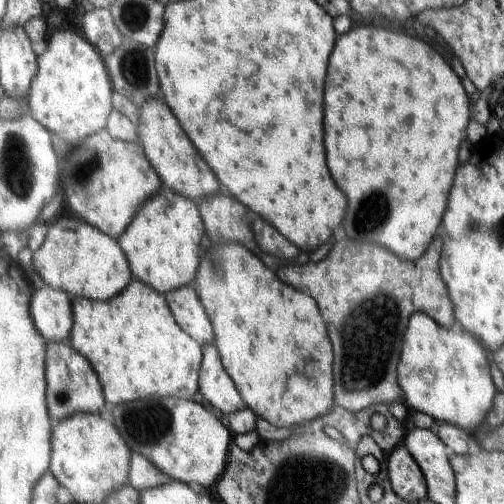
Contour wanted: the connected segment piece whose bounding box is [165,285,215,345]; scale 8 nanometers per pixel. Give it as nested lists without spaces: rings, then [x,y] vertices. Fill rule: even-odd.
[[[193,285],[180,287],[165,294],[178,326],[199,345],[214,345],[215,332]]]

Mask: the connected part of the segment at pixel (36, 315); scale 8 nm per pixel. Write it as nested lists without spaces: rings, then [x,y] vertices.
[[[44,284],[35,290],[30,306],[33,322],[44,338],[70,345],[75,320],[72,298],[66,292]]]

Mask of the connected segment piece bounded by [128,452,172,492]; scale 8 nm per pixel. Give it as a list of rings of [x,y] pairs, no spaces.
[[[132,452],[128,484],[139,492],[161,487],[171,482],[171,478],[160,472],[144,455]]]

